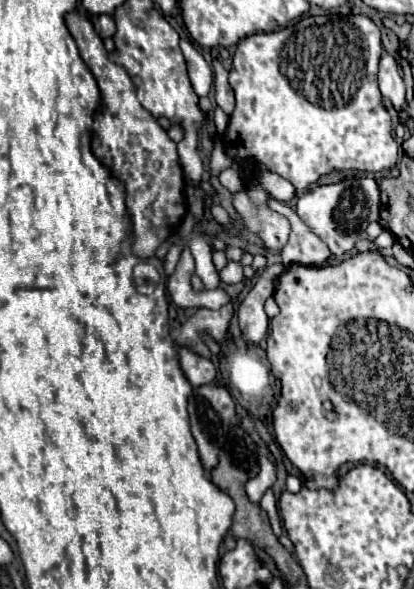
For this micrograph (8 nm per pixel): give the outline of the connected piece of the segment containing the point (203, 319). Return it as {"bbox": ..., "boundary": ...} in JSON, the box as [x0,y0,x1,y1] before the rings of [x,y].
{"bbox":[175,304,233,358],"boundary":[[[225,304],[219,310],[201,308],[183,322],[175,342],[203,358],[211,358],[211,352],[203,342],[203,334],[209,334],[215,342],[223,342],[227,336],[231,318],[233,318],[233,304]]]}

